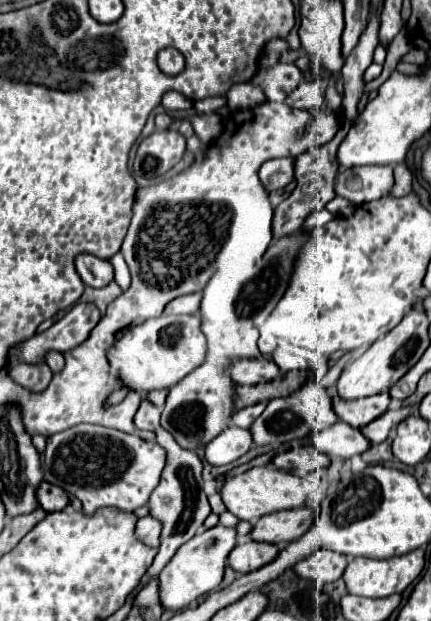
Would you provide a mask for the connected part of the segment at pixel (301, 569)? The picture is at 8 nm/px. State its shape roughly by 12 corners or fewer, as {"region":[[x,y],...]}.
{"region":[[315,550],[295,572],[317,582],[343,576],[347,556]]}

